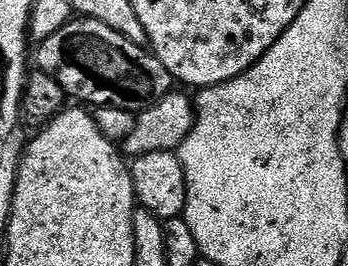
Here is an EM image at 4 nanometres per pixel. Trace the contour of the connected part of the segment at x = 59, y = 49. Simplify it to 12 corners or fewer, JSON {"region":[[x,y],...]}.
{"region":[[86,17],[33,59],[72,100],[138,113],[173,90],[147,47]]}

